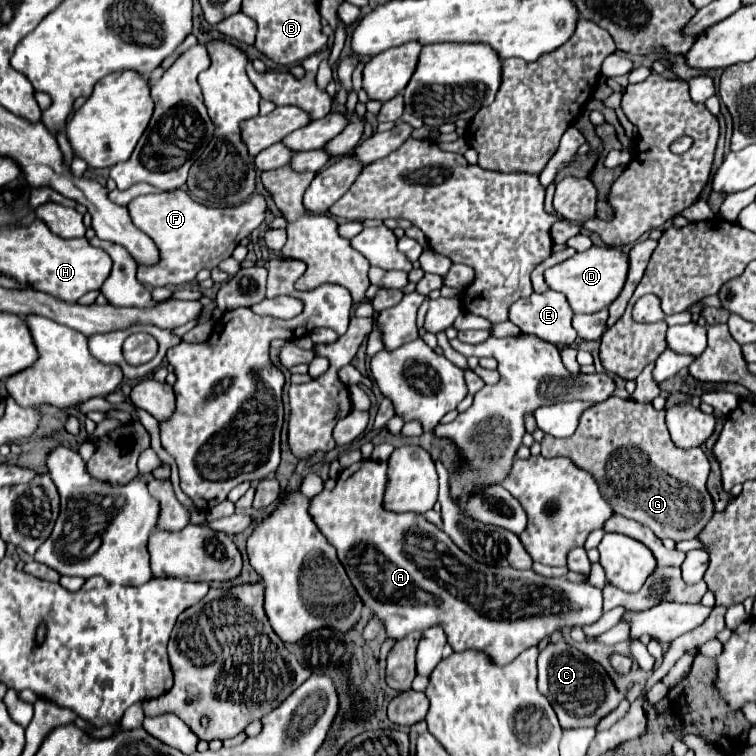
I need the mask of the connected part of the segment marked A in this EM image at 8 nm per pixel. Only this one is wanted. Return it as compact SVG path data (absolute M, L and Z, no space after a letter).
M361 460L357 464L351 464L349 468L345 468L339 478L337 478L337 484L333 490L323 490L319 492L317 496L313 496L309 500L309 516L313 518L313 522L317 524L317 528L323 532L323 536L327 538L327 542L331 546L335 546L337 550L337 558L339 562L343 564L351 584L355 586L357 594L361 596L363 604L371 610L373 616L379 616L379 620L383 620L385 628L387 628L387 636L391 638L397 638L401 640L403 636L407 636L409 632L413 630L427 630L431 624L443 624L443 630L447 632L447 642L451 644L451 648L455 652L461 652L461 650L481 650L481 652L487 652L491 656L491 660L499 666L503 664L509 664L511 660L515 660L515 656L519 656L523 650L539 644L545 636L553 634L557 628L571 628L571 626L585 626L585 624L593 624L601 618L603 610L603 598L601 598L601 590L591 586L589 582L581 582L581 584L575 584L575 582L569 582L567 578L543 578L539 574L535 574L533 570L511 570L511 568L491 568L491 566L485 566L485 564L479 564L475 562L471 556L467 556L463 550L459 550L451 538L441 530L437 528L435 524L431 524L423 514L415 514L415 512L391 512L391 510L385 510L383 508L383 496L385 496L385 488L387 488L387 462L375 462L375 460Z

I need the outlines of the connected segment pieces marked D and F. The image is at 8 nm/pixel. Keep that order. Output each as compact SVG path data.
M591 246L589 250L567 258L565 262L545 270L545 280L551 290L563 292L573 312L599 312L607 308L623 290L629 272L629 254L621 248Z
M183 190L137 196L129 202L133 224L143 230L159 250L159 262L139 268L137 280L141 280L149 288L175 286L195 280L199 270L213 270L221 260L229 258L235 246L263 222L265 210L265 198L259 194L255 194L249 202L231 208L203 206L191 200L189 194Z

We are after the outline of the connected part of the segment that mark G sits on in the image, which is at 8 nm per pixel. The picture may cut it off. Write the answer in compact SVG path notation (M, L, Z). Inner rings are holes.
M609 398L603 404L591 406L583 410L579 426L571 438L555 438L551 434L545 434L545 438L541 440L541 454L545 458L553 456L571 458L579 468L587 470L595 478L601 496L609 502L615 514L621 514L643 526L649 526L661 540L671 538L675 542L681 542L697 538L713 518L715 504L705 486L709 476L707 456L703 454L701 448L691 448L689 452L675 448L675 444L669 438L669 430L665 426L665 410L655 410L653 404Z

